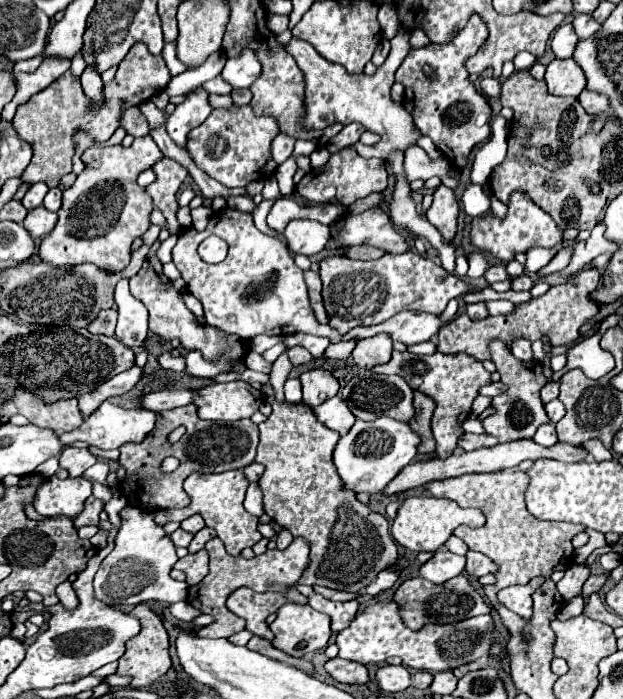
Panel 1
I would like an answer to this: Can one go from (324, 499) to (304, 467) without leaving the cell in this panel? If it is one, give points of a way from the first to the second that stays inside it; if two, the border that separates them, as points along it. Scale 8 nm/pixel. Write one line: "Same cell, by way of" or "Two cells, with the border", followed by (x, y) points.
Same cell, by way of (316, 461)

